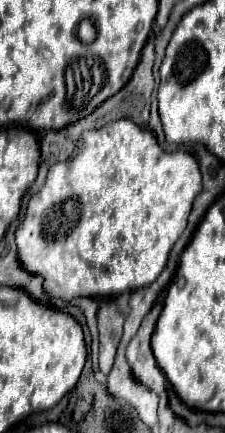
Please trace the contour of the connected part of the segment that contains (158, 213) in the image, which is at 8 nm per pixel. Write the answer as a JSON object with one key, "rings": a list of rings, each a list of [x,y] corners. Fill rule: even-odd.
{"rings":[[[126,118],[112,120],[104,128],[84,132],[82,142],[80,142],[78,150],[74,152],[74,156],[66,161],[50,166],[44,186],[40,188],[40,192],[32,194],[32,198],[28,200],[28,208],[26,208],[24,220],[18,226],[18,230],[16,230],[18,260],[24,266],[24,270],[44,278],[44,292],[50,298],[62,298],[62,300],[72,300],[72,298],[78,298],[78,296],[108,298],[108,296],[118,296],[122,292],[132,292],[132,290],[150,286],[160,276],[160,272],[164,270],[164,266],[168,262],[168,254],[170,254],[174,242],[184,232],[186,218],[190,214],[192,202],[194,202],[194,198],[196,198],[196,194],[200,190],[202,190],[202,176],[200,176],[198,162],[196,162],[196,158],[192,154],[188,154],[188,152],[164,152],[158,146],[156,136],[150,130],[142,130],[140,126],[136,126],[134,122],[130,122]]]}

